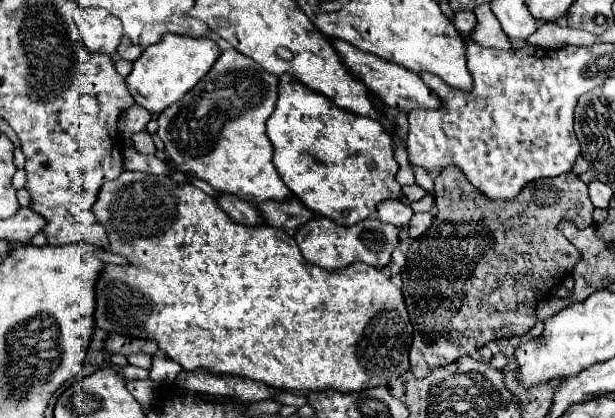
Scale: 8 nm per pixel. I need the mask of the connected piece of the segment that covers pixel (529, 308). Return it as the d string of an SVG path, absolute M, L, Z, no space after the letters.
M449 166L435 178L435 202L439 210L435 222L427 232L413 240L409 248L467 248L467 252L407 252L407 264L401 272L401 278L491 280L491 284L451 284L447 292L431 292L431 296L423 296L423 300L419 300L419 296L411 296L411 300L405 300L405 304L411 304L407 312L415 328L409 352L411 372L419 378L427 376L431 368L449 364L459 356L475 354L483 344L491 340L513 334L527 334L537 322L535 310L543 292L549 292L553 286L563 282L563 278L579 260L579 250L563 236L557 226L563 220L571 220L577 228L587 228L593 224L591 214L595 210L587 194L587 184L575 172L529 182L513 200L493 200L479 192L471 182L467 182L465 174L459 168Z

